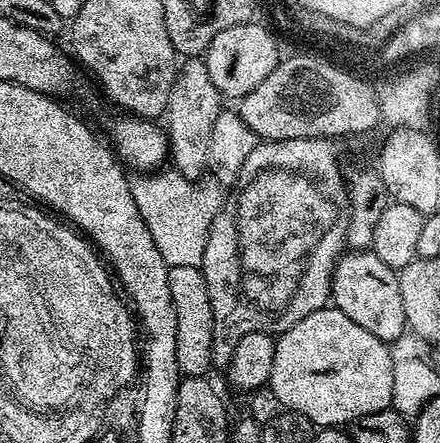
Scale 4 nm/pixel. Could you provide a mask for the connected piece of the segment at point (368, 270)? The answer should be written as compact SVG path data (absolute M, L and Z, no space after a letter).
M350 250L339 256L330 283L330 299L333 307L348 314L348 318L352 318L356 326L364 326L368 334L376 334L376 338L395 342L394 340L401 338L402 332L407 331L398 272L384 266L384 262L380 262L380 258L376 258L374 252Z

